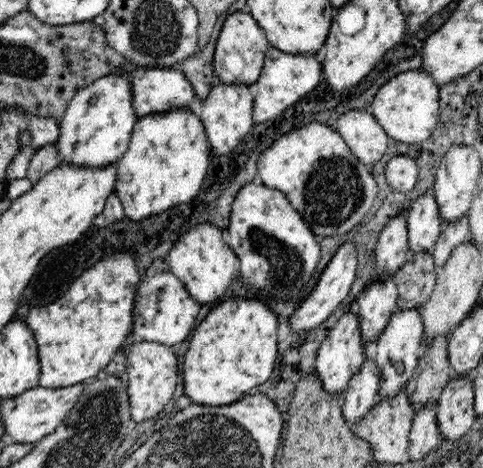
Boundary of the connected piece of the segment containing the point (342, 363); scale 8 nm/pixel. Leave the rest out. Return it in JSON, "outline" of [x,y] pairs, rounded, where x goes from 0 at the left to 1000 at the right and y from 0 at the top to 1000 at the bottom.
{"outline":[[[735,662],[710,671],[698,692],[679,709],[677,722],[665,729],[654,759],[652,803],[667,818],[667,829],[692,842],[708,842],[723,825],[731,803],[743,795],[756,767],[758,735],[747,724],[743,682]]]}

